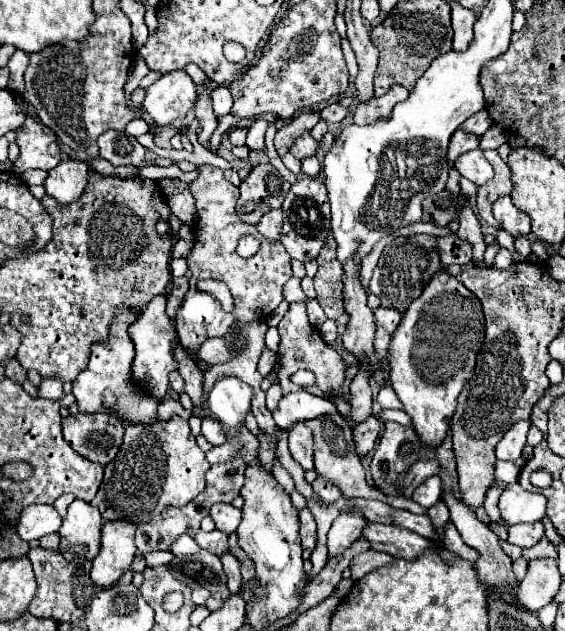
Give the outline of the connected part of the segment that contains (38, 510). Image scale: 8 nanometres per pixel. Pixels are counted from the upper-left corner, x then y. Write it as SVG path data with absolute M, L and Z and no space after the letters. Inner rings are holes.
M33 505L21 513L21 519L17 523L17 535L25 541L33 541L51 533L59 533L61 525L63 519L53 505Z

